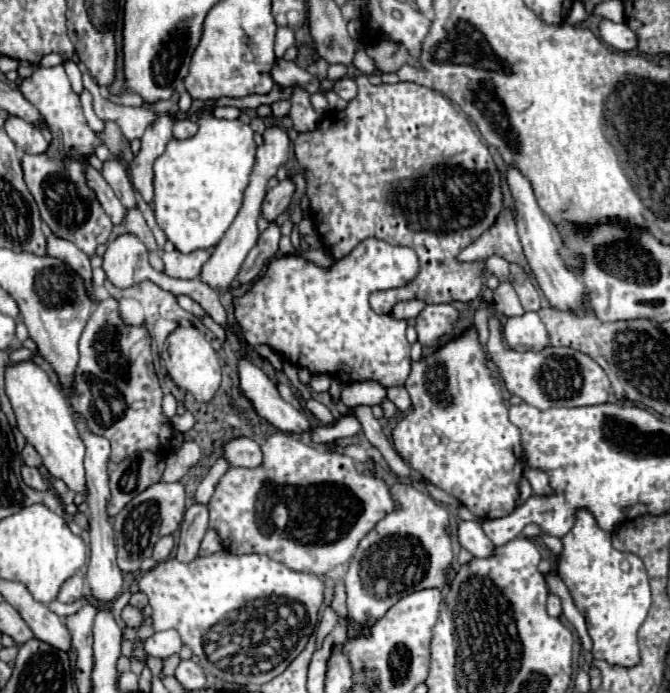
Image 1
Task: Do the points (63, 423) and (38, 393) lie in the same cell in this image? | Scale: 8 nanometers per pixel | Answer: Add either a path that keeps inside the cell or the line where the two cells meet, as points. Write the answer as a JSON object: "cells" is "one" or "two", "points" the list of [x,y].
{"cells":"one","points":[[59,415]]}

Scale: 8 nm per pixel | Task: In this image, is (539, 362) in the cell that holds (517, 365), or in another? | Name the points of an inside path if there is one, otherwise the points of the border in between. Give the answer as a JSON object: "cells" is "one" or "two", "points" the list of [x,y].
{"cells":"one","points":[[527,363]]}

